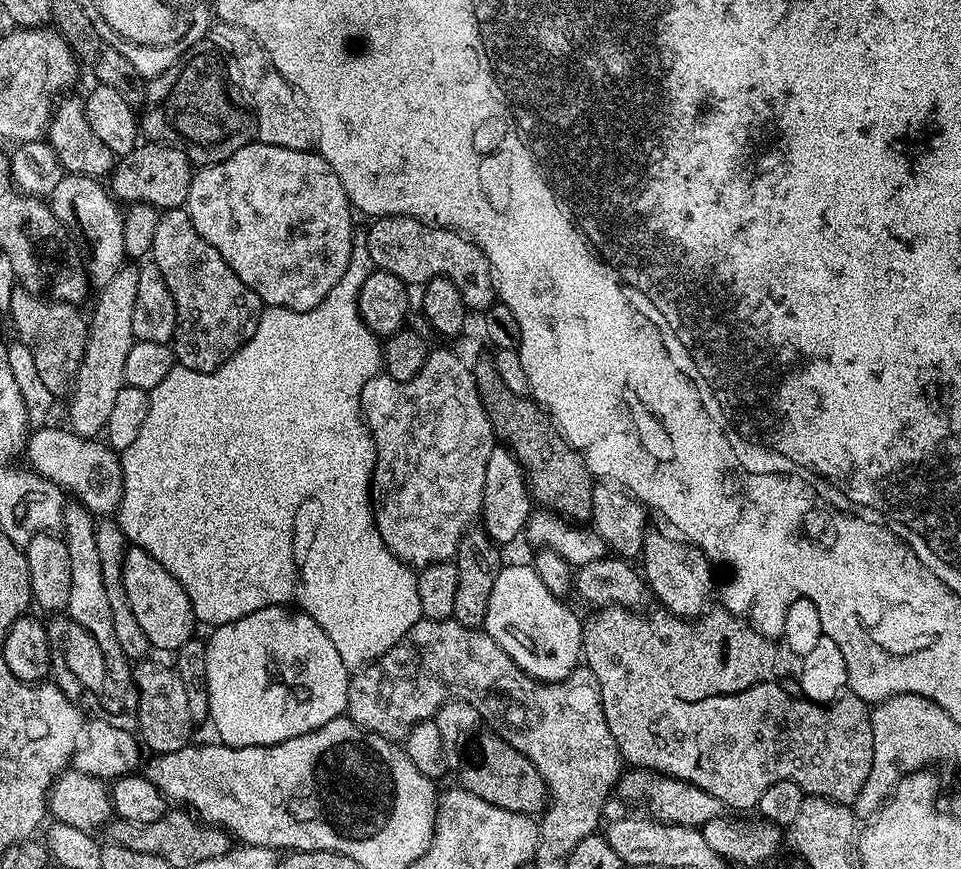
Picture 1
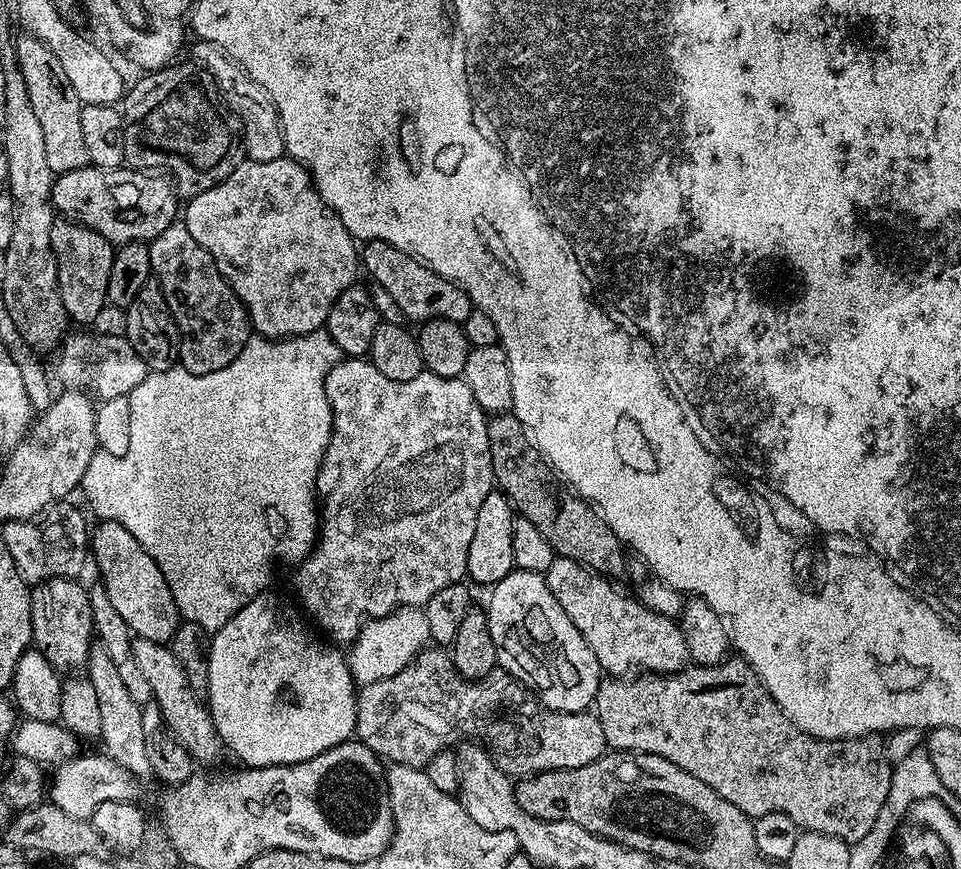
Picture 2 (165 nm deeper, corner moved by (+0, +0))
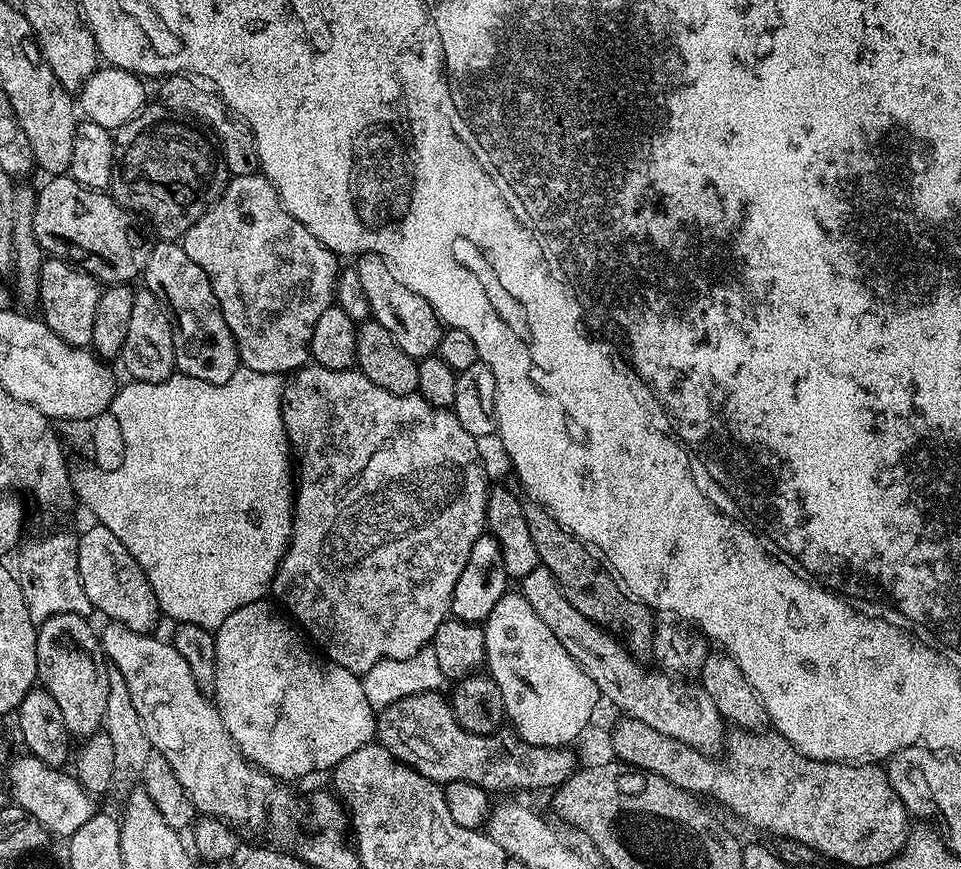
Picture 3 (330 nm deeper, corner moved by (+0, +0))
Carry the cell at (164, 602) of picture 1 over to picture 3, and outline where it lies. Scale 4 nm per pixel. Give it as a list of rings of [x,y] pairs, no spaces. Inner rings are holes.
[[[93,523],[91,527],[78,536],[78,574],[86,598],[90,598],[93,609],[108,616],[104,618],[111,623],[126,626],[131,632],[151,633],[162,613],[142,566],[134,562],[134,554],[130,554],[106,526]]]

